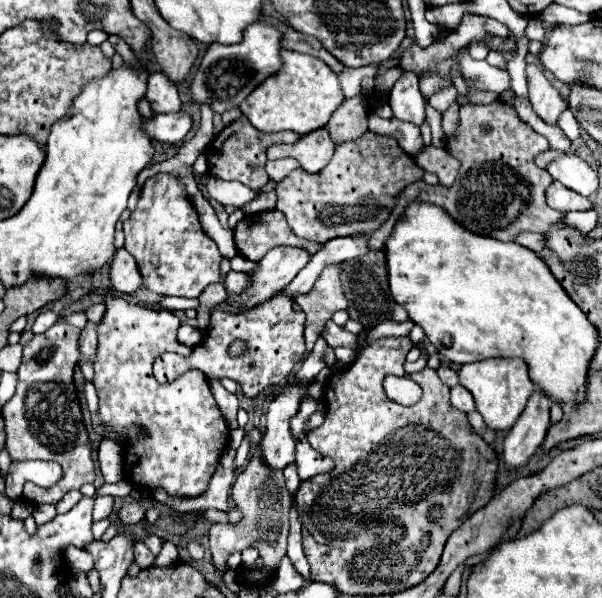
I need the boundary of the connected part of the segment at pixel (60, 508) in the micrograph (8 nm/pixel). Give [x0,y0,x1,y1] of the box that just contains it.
[57,490,81,514]

